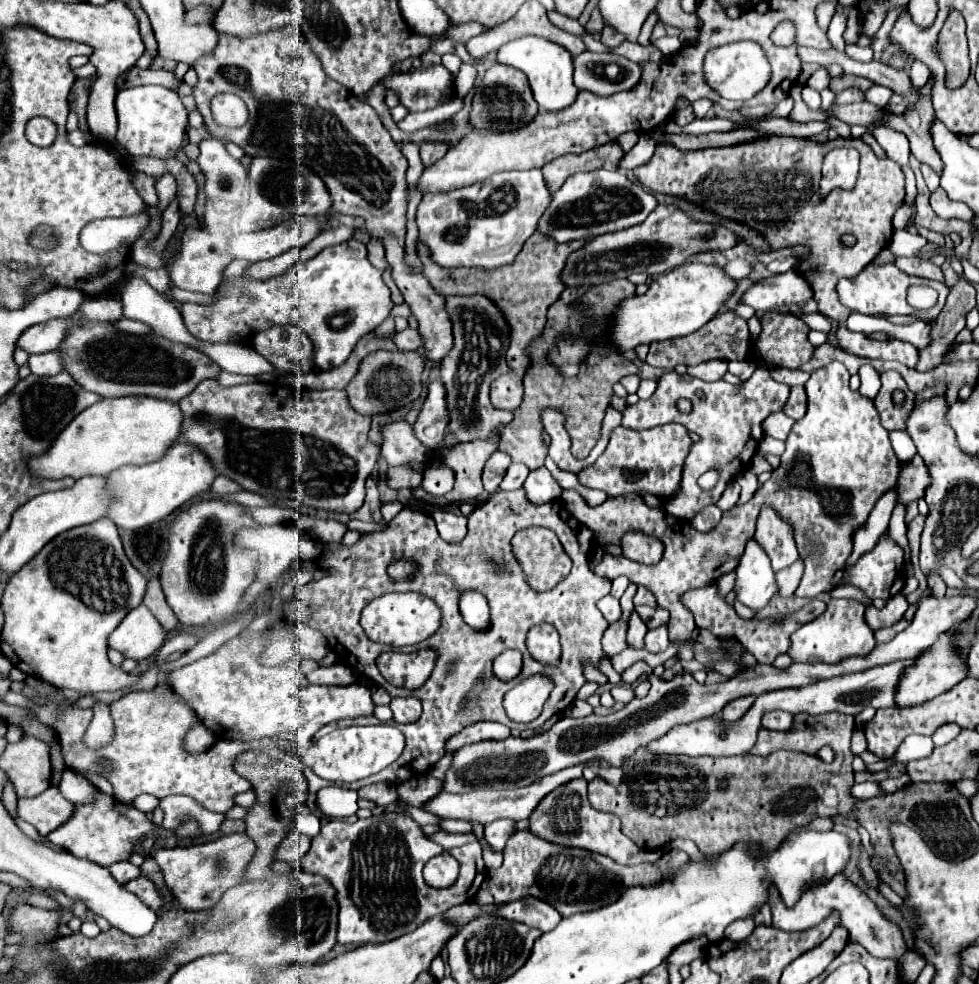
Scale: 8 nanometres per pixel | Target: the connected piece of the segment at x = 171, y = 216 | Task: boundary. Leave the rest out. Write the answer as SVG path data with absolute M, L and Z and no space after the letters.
M174 196L174 200L170 202L170 206L164 210L162 214L162 230L158 234L158 240L154 242L154 248L158 252L164 252L168 240L174 236L176 228L178 228L178 222L180 222L180 210L178 210L178 196Z

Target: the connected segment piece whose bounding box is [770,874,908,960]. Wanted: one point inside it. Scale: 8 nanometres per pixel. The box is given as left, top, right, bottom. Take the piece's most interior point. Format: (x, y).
(866, 925)

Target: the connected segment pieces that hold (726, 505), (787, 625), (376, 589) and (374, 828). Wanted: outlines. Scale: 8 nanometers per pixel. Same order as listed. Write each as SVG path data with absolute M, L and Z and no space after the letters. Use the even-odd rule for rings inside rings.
M730 482L728 488L724 490L722 498L718 500L718 508L722 508L722 510L730 510L730 508L734 508L736 502L738 502L738 496L740 496L740 486L738 486L736 482Z
M710 584L710 586L706 586L706 588L702 588L702 590L690 590L690 591L696 591L696 594L688 594L688 596L686 596L686 600L684 600L684 604L686 604L686 606L688 606L690 610L692 610L692 612L694 612L694 618L696 618L696 626L698 626L698 628L706 628L706 630L710 630L710 632L712 632L712 634L714 634L716 638L736 638L736 640L738 640L740 644L744 644L744 646L746 646L746 648L748 648L748 650L750 650L750 652L752 652L752 654L756 656L756 660L758 660L760 664L772 664L772 662L774 662L774 658L776 658L778 654L786 654L786 652L790 650L790 646L792 646L792 640L790 640L790 636L792 636L792 632L794 632L794 630L798 630L800 626L804 626L804 624L808 624L808 622L810 622L810 620L814 620L816 616L820 616L820 614L824 612L824 606L826 606L826 602L822 602L822 600L818 600L818 598L814 598L814 600L810 600L810 602L808 602L806 606L802 606L802 608L800 608L798 612L794 612L794 614L790 614L790 616L786 616L786 618L784 618L782 622L772 622L772 620L764 620L764 622L756 622L756 620L742 620L740 616L736 616L736 612L734 612L734 608L732 608L732 606L728 606L728 604L724 602L724 598L722 598L722 596L718 596L718 592L716 592L716 584Z
M520 488L514 492L500 490L490 494L490 498L468 516L468 534L458 544L450 544L440 538L436 522L428 512L414 510L408 506L402 508L402 512L388 524L384 532L366 534L354 546L344 546L338 542L326 544L326 550L318 556L316 564L318 568L328 570L328 576L320 578L318 582L312 582L312 606L316 614L308 626L320 630L326 636L330 650L336 654L340 662L370 678L374 684L380 684L388 692L406 692L394 690L394 686L388 684L378 672L376 658L382 652L382 646L376 646L364 634L364 630L358 624L358 610L362 610L376 596L388 592L416 592L430 596L444 612L442 628L424 642L430 648L436 648L438 654L432 676L420 690L408 692L408 696L414 696L424 704L424 712L412 724L402 726L394 722L394 726L406 736L406 746L400 758L392 762L392 766L372 776L376 778L374 782L400 784L408 778L408 774L426 772L444 756L444 742L472 722L496 720L510 726L512 730L522 732L526 728L536 728L544 724L552 714L566 710L574 702L576 692L586 682L582 674L580 654L588 656L594 666L598 666L598 658L602 654L600 638L602 632L608 628L608 622L596 608L596 600L610 592L610 582L602 582L602 578L592 574L586 564L588 550L578 546L578 534L582 530L582 524L576 522L576 518L572 518L572 514L568 514L568 510L560 502L534 506L524 498L524 490ZM526 526L546 526L554 530L566 554L574 562L572 572L566 576L566 580L556 584L556 588L550 592L534 592L524 582L520 566L514 564L514 556L510 556L510 538L516 530ZM390 554L414 558L418 562L416 578L410 582L390 582L386 574ZM468 588L478 590L488 598L488 630L476 630L462 620L462 614L458 610L458 594ZM542 622L552 624L560 632L562 662L558 668L548 668L534 662L526 650L526 632ZM508 648L520 650L524 654L524 664L522 672L514 680L502 682L492 674L492 660ZM452 656L456 658L454 672L448 670ZM532 674L548 676L554 682L554 688L544 704L544 718L536 718L528 724L518 724L506 716L502 708L502 696L520 680Z
M382 814L354 824L324 822L322 832L312 840L312 846L302 856L300 870L326 878L336 890L340 944L386 942L416 930L428 918L476 896L476 890L486 878L480 844L468 842L452 848L450 854L460 862L460 874L452 886L432 888L426 884L422 868L440 852L442 848L428 840L414 820L400 814Z

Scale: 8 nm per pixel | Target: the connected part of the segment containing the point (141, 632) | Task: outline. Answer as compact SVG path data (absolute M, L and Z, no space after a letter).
M140 604L130 610L118 628L108 636L108 646L122 652L126 658L144 660L150 658L162 644L166 632L154 618L154 614Z

